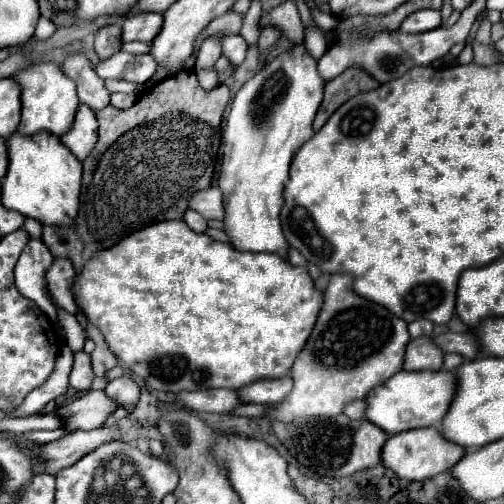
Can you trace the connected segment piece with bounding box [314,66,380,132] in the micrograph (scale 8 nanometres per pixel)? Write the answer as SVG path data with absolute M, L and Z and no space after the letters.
M352 66L346 72L342 72L340 76L336 76L334 80L326 82L324 102L314 120L314 132L318 132L324 126L324 122L336 112L336 108L340 108L346 100L350 100L352 96L356 96L360 92L378 88L378 86L380 86L380 82L376 82L376 78L372 78L368 72L364 72L358 66Z

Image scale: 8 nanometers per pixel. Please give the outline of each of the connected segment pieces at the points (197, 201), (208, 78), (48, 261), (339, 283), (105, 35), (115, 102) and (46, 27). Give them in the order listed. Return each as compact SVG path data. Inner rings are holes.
M212 186L208 190L196 192L188 206L196 212L200 212L206 220L224 220L224 196L218 186Z
M194 68L194 71L196 73L200 86L202 86L204 90L212 90L219 86L215 69L212 68L201 70L198 68Z
M30 240L16 264L16 286L18 290L34 300L52 322L56 322L56 306L50 300L46 272L52 266L54 258L40 240Z
M332 274L328 290L324 292L324 304L322 304L318 322L314 326L314 332L310 334L304 350L298 354L292 366L294 390L286 396L284 402L280 402L266 416L280 420L280 422L292 422L296 416L336 416L340 414L346 402L356 400L356 398L362 400L374 386L386 382L390 376L402 370L404 352L406 352L408 342L410 342L410 334L408 334L404 320L392 316L388 308L372 300L364 300L362 296L352 292L352 276Z
M110 24L104 26L96 32L96 40L94 40L94 50L98 54L100 60L108 60L112 54L116 54L122 46L120 40L120 32L122 32L122 24Z
M112 94L110 104L116 108L132 108L132 104L136 104L136 96L134 94Z
M40 18L40 22L38 22L38 26L36 26L36 32L34 32L34 36L38 38L38 40L46 40L46 38L50 38L52 36L52 32L56 30L56 26L50 22L50 20L46 20L46 18Z

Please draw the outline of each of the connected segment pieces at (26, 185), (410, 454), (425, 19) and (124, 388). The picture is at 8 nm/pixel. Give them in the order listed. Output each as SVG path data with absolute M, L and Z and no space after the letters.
M14 132L8 140L8 172L2 180L2 204L42 224L72 224L76 220L76 204L80 204L80 168L82 164L52 134L20 136Z
M418 428L394 434L386 440L382 450L382 464L390 468L398 478L406 480L428 480L440 472L450 470L464 454L464 448L442 438L436 428Z
M418 10L402 22L400 30L406 34L418 34L434 30L438 26L440 26L440 10Z
M120 376L118 380L108 382L106 394L114 398L122 408L134 408L138 402L140 390L138 390L138 384L130 376Z

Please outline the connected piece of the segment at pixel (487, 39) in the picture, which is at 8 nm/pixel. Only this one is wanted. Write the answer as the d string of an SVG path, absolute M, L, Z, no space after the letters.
M484 14L482 24L480 24L478 32L476 32L476 40L478 40L478 42L482 42L482 44L492 44L491 26L492 24L490 24L490 20L488 20L488 18L486 18L486 14Z

